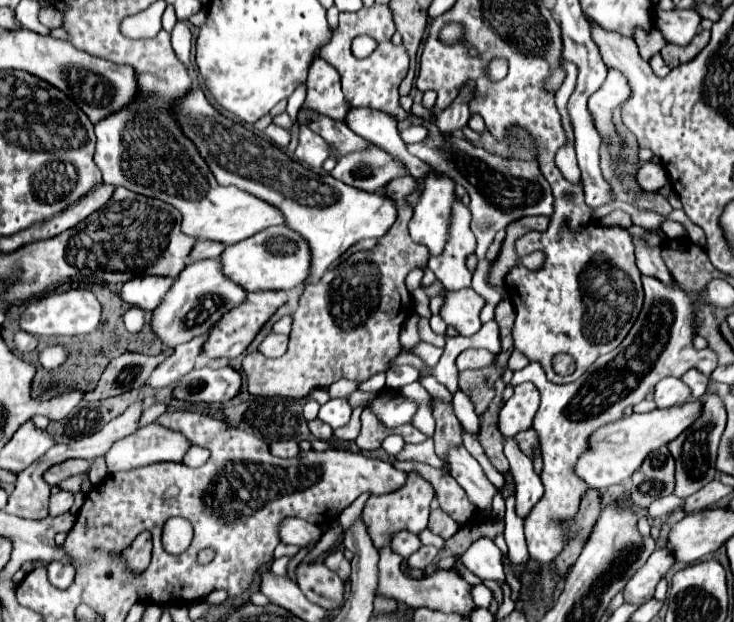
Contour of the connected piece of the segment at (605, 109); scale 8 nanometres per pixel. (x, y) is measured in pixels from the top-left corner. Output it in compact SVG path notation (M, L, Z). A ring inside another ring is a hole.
M608 69L604 85L588 99L588 109L592 113L594 125L598 133L604 137L612 159L622 159L622 151L626 149L626 139L618 133L612 121L612 111L620 107L628 97L630 87L626 83L626 77L616 69Z

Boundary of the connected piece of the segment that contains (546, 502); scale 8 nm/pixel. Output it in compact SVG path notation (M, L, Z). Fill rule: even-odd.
M642 275L642 287L644 305L626 339L614 351L594 361L594 365L590 365L590 369L578 381L570 385L554 385L546 379L546 373L538 363L530 363L530 367L516 371L510 382L512 387L516 387L524 381L532 381L542 395L542 405L534 417L534 429L540 437L544 457L544 495L538 505L534 505L534 511L530 511L524 523L524 531L530 555L542 563L540 587L546 605L556 585L554 573L550 571L550 561L562 551L566 543L566 527L562 527L562 523L568 523L576 515L582 493L590 489L582 479L574 475L574 463L580 453L588 449L588 437L598 427L620 419L626 407L640 403L662 377L682 377L692 367L700 369L706 375L716 369L718 357L714 351L696 351L692 345L692 339L696 337L694 299L676 281L668 285Z

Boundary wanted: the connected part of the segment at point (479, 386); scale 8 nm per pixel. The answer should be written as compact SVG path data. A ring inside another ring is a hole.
M502 351L498 355L496 365L492 365L492 367L472 369L472 371L460 371L458 373L460 391L466 393L468 399L474 403L478 415L482 415L488 409L490 399L494 397L494 379L502 377L502 369L506 367L510 353L512 351Z

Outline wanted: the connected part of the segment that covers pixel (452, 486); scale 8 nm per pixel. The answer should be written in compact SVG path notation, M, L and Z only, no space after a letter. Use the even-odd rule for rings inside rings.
M392 461L392 465L404 473L414 471L426 481L430 481L440 509L446 511L457 523L465 524L474 518L476 508L468 500L465 491L458 487L454 479L450 479L450 475L444 469L434 469L430 465L418 465L416 461Z

